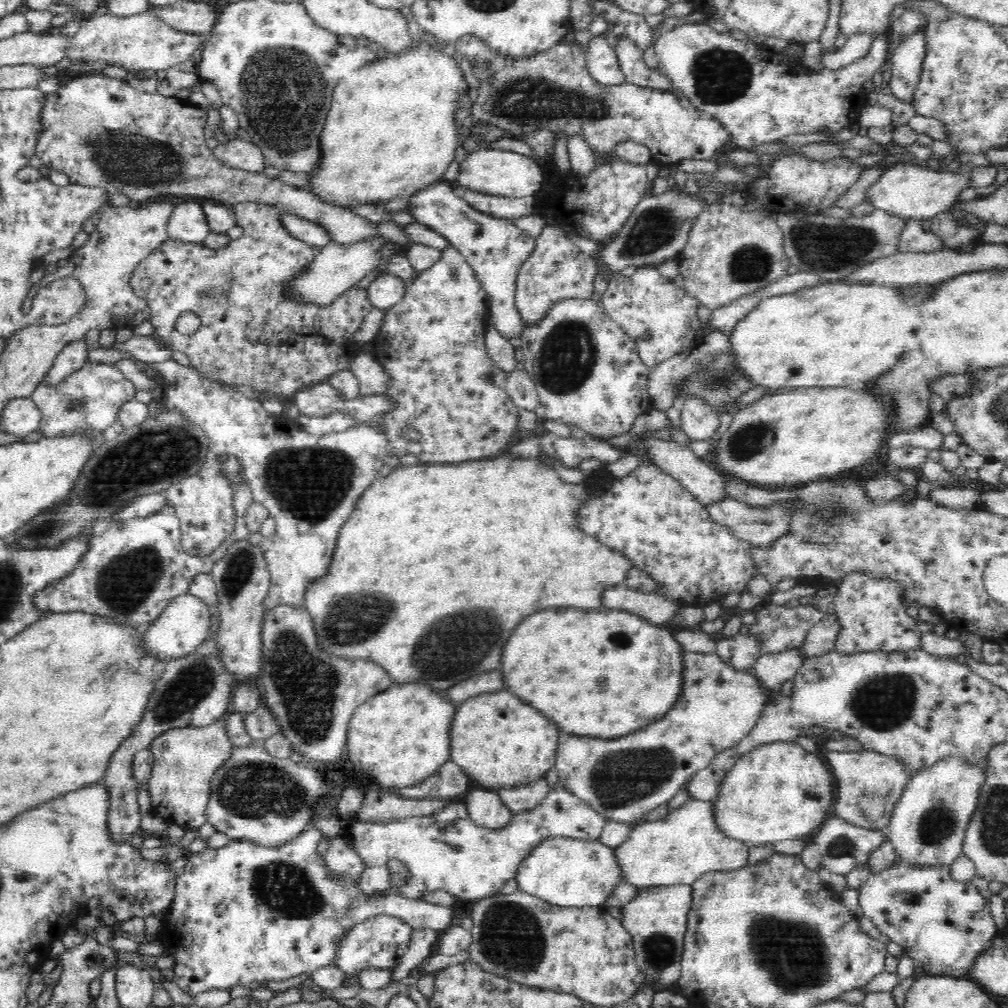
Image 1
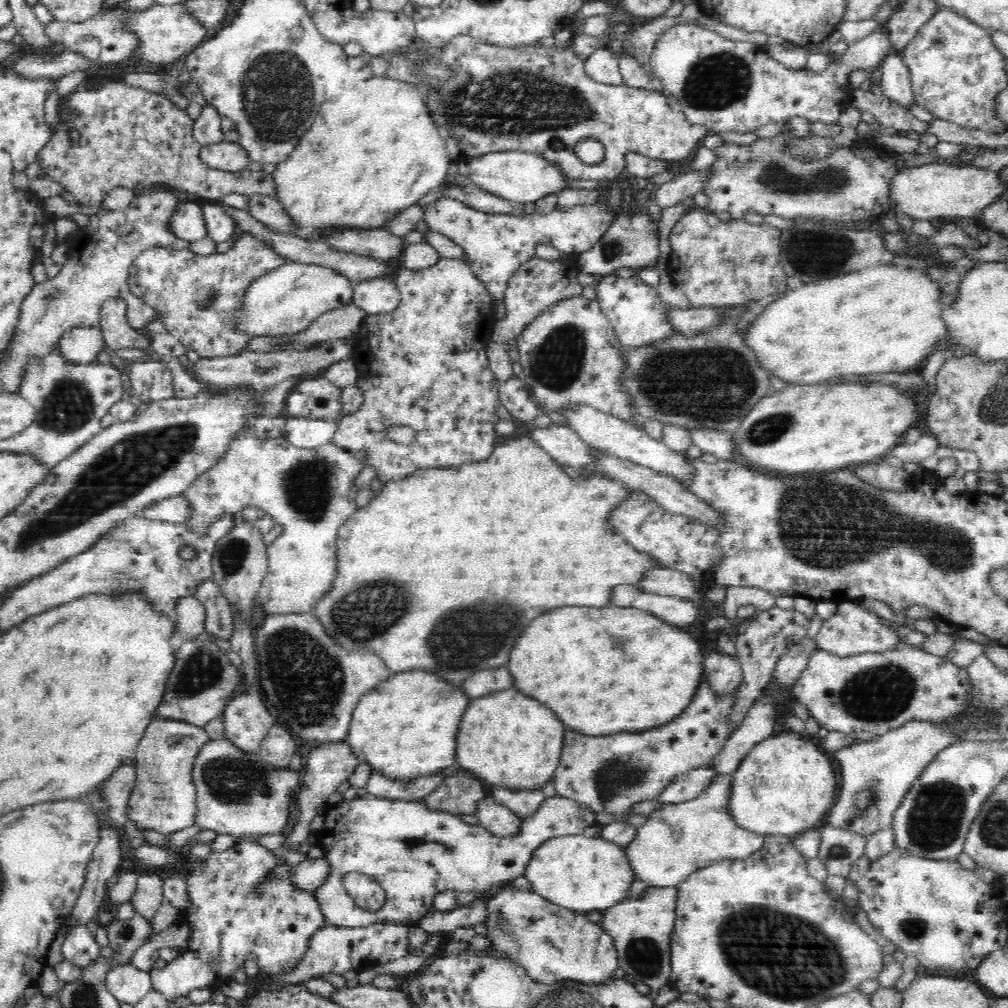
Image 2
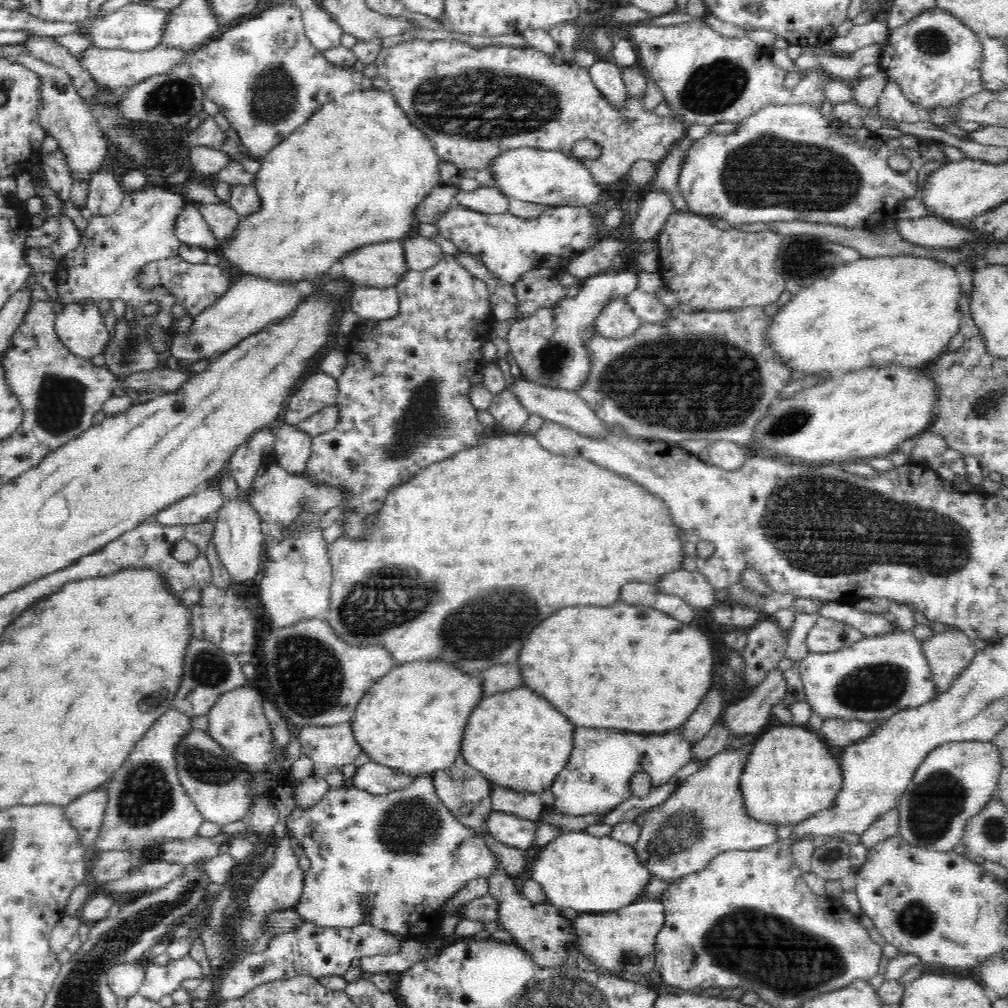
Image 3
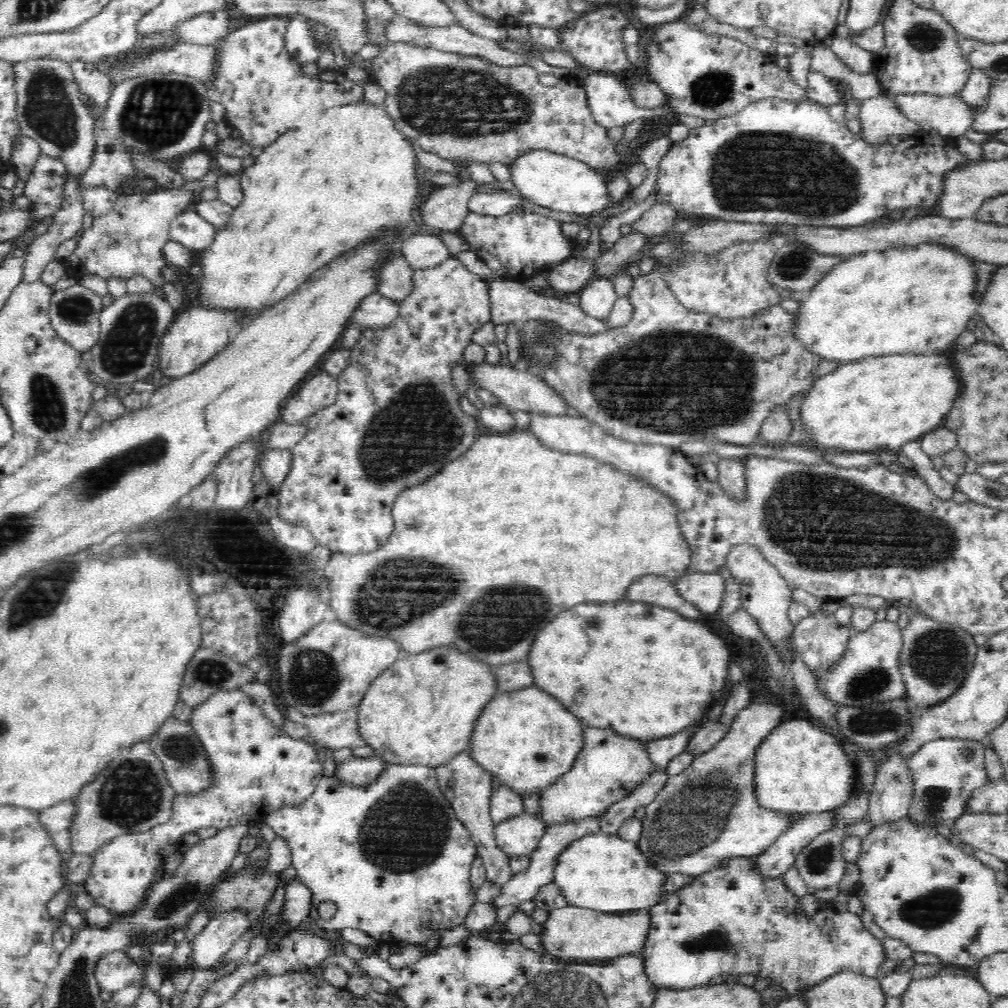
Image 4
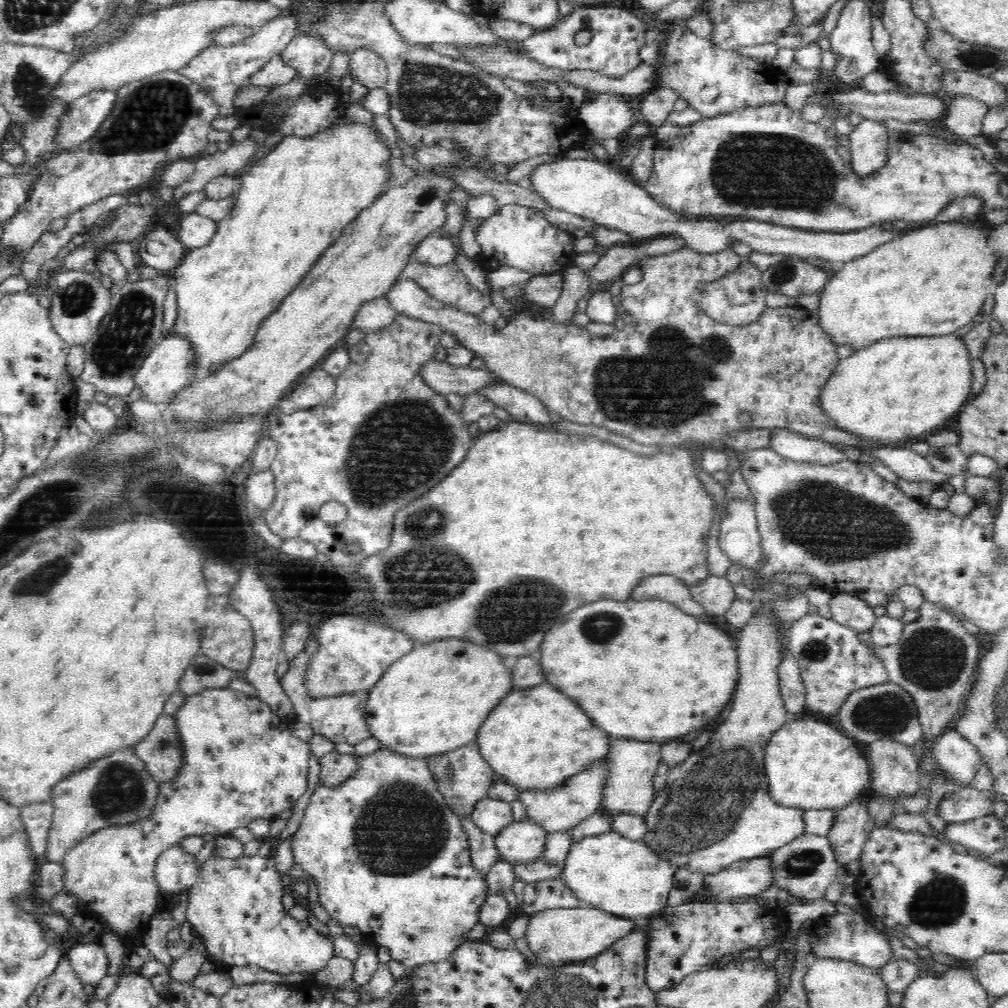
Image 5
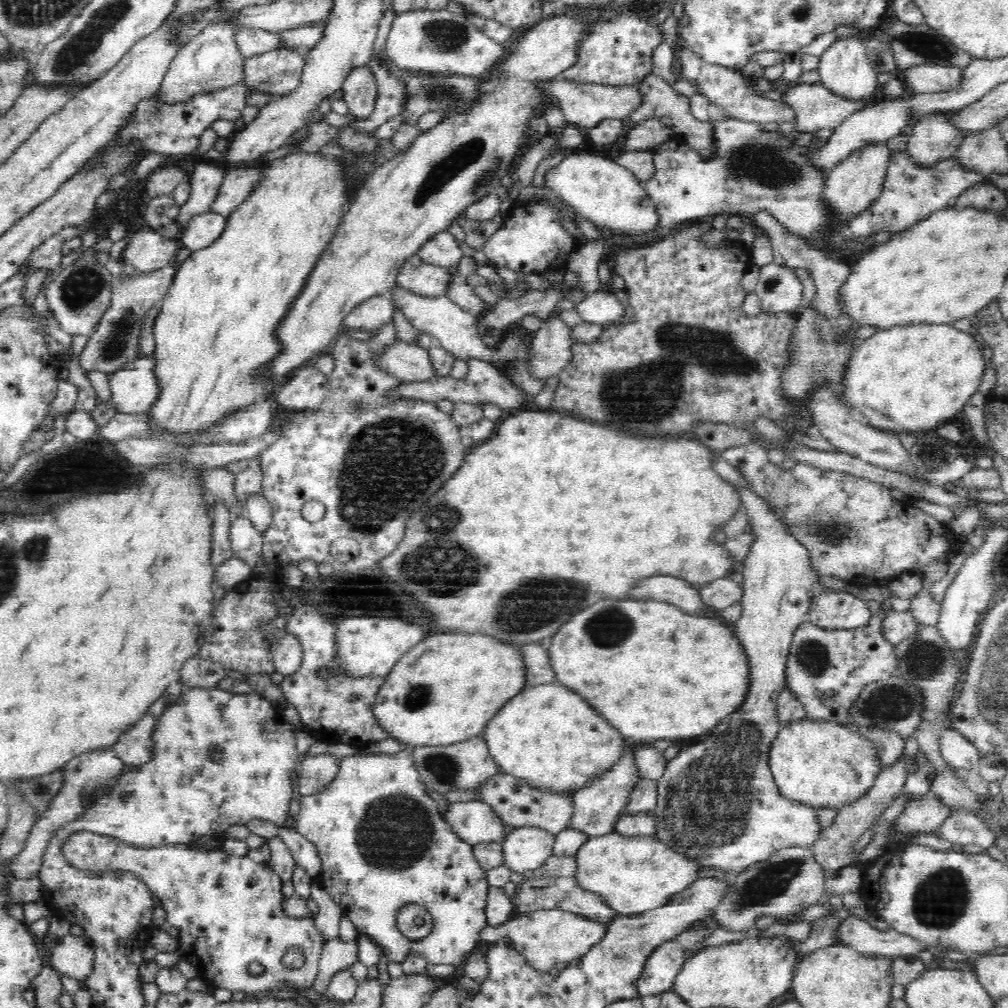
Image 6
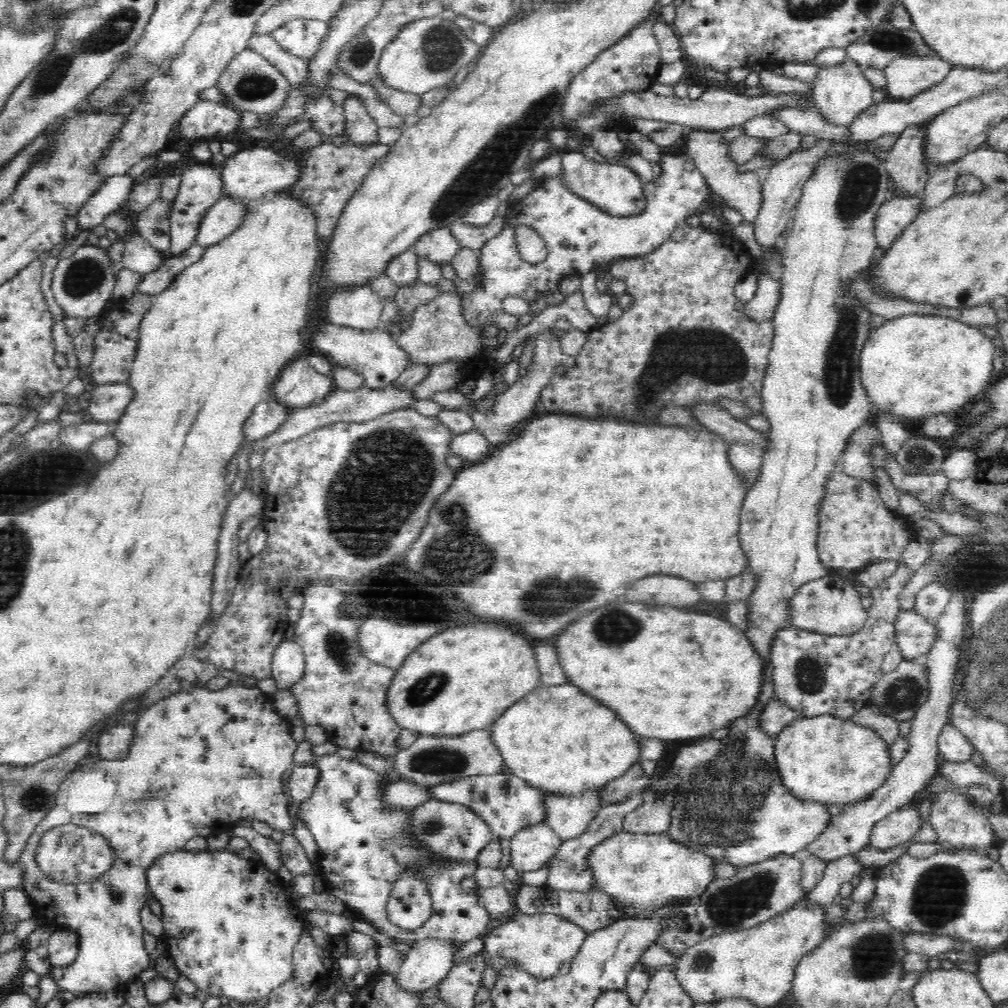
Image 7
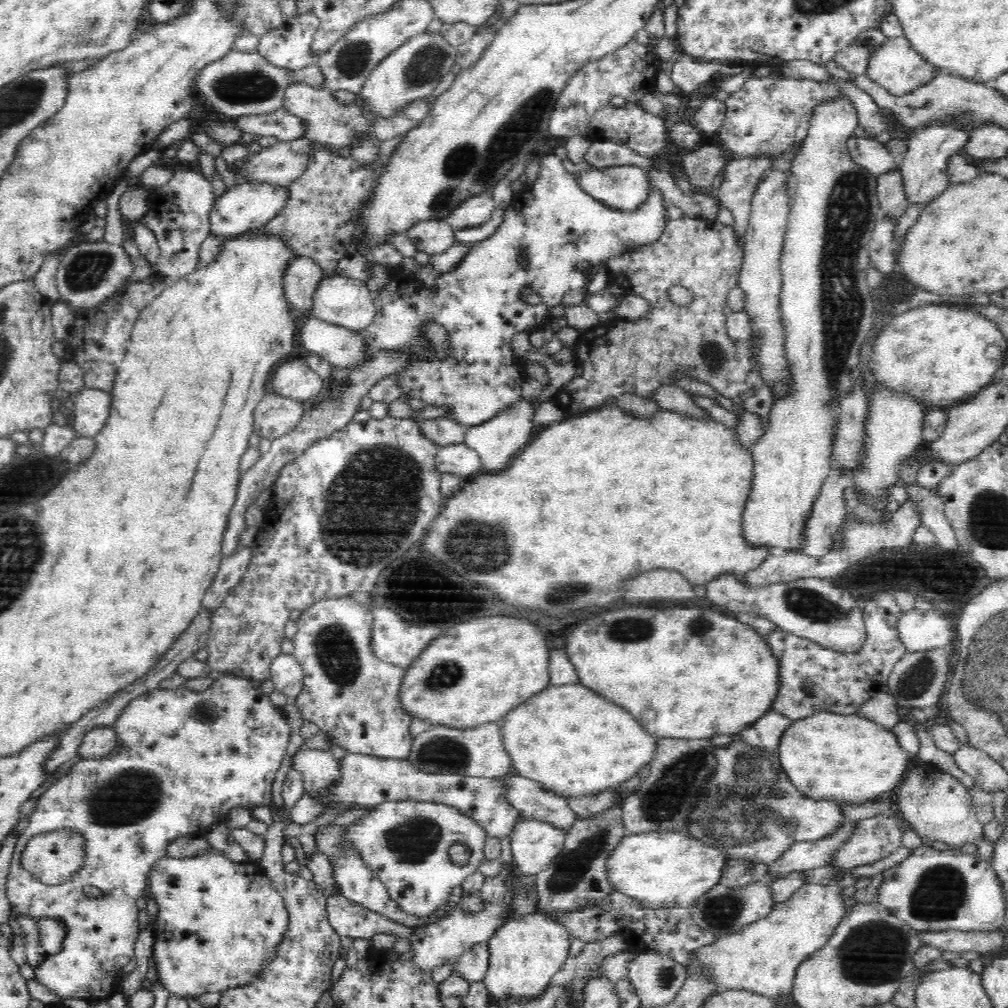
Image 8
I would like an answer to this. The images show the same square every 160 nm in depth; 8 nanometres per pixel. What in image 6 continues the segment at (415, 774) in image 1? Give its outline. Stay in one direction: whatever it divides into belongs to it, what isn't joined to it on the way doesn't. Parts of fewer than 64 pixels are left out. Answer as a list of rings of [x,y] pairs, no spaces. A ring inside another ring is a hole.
[[[429,634],[413,646],[385,677],[376,696],[375,718],[391,732],[391,737],[406,745],[448,746],[481,736],[486,724],[500,708],[527,686],[522,650],[512,642],[502,642],[488,634]]]

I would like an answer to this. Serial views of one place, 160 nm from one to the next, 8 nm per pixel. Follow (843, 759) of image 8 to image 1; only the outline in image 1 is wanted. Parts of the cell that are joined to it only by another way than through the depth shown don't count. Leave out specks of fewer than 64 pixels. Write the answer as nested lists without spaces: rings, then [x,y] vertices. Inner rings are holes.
[[[797,741],[772,742],[754,748],[738,758],[724,778],[721,790],[714,800],[714,815],[718,827],[732,838],[748,846],[763,846],[781,840],[804,840],[826,820],[834,802],[834,777],[828,764],[815,753],[804,750]]]

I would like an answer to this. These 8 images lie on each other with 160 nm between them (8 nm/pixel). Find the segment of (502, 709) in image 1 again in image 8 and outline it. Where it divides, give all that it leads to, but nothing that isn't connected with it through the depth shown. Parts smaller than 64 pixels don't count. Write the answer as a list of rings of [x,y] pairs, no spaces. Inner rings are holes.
[[[549,685],[528,702],[512,710],[502,721],[503,742],[512,757],[514,773],[538,782],[542,789],[564,797],[584,797],[614,790],[646,771],[656,757],[656,740],[626,710],[584,686]]]

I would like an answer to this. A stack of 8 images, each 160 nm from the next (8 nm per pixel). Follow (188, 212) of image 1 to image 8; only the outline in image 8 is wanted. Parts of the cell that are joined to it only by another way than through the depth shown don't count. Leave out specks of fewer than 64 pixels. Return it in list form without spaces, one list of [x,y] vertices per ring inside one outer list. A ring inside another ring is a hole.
[[[246,181],[230,186],[218,196],[210,212],[210,228],[214,235],[242,235],[251,229],[258,229],[272,220],[288,202],[290,188],[278,183]]]

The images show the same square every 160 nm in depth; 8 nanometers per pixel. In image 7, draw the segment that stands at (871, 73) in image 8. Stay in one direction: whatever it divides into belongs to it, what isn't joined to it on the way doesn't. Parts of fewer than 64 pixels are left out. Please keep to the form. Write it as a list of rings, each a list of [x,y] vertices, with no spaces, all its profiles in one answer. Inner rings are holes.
[[[899,54],[881,70],[885,76],[885,92],[895,101],[918,96],[927,88],[942,82],[953,66],[938,57]]]

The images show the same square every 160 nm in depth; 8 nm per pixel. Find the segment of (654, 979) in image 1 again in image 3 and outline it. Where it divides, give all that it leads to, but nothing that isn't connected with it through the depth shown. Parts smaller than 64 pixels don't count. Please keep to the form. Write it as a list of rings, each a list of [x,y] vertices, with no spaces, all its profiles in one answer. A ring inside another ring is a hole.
[[[642,900],[619,911],[578,913],[576,918],[569,920],[569,932],[573,934],[573,948],[592,964],[614,972],[632,972],[644,980],[646,974],[655,971],[653,942],[662,925],[663,905],[658,901]]]

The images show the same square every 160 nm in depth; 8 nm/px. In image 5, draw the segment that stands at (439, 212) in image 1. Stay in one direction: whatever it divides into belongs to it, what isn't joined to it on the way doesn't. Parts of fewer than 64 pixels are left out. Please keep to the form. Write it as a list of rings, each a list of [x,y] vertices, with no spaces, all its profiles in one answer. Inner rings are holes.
[[[515,205],[499,211],[490,218],[482,219],[476,233],[476,241],[482,248],[481,261],[488,269],[516,266],[531,274],[563,274],[574,266],[576,234],[561,230],[533,208]]]

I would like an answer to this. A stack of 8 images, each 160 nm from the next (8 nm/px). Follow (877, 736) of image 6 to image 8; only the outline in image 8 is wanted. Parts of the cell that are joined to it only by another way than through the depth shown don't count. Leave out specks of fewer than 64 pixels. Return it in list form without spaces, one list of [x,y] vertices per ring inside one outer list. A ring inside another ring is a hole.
[[[885,688],[875,693],[874,696],[870,697],[870,700],[860,706],[856,715],[874,720],[889,730],[893,730],[894,726],[901,722],[898,709],[896,697]]]

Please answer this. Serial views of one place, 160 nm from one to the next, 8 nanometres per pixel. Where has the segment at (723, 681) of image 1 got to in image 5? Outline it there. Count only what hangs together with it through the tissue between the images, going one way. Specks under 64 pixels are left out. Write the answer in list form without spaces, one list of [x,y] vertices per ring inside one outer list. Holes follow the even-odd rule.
[[[604,758],[600,764],[592,764],[588,771],[573,777],[566,785],[554,789],[546,789],[544,792],[539,789],[532,790],[519,790],[516,794],[516,800],[524,806],[524,819],[531,820],[534,824],[541,826],[547,833],[552,832],[565,832],[578,823],[581,823],[584,818],[594,814],[599,806],[599,792],[604,788],[604,772],[606,772],[607,758]]]

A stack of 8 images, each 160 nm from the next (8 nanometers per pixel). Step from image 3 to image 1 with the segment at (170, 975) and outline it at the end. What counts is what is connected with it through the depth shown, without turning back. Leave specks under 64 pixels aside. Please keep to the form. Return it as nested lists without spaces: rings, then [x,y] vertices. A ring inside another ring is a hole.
[[[314,825],[308,826],[306,830],[302,831],[296,838],[291,838],[286,844],[282,846],[274,846],[272,848],[259,846],[258,844],[249,841],[235,841],[227,840],[220,849],[207,848],[200,853],[188,853],[185,862],[184,872],[182,876],[178,876],[175,880],[175,895],[171,906],[164,914],[162,920],[162,929],[157,936],[162,945],[166,946],[166,951],[173,955],[174,964],[172,967],[172,980],[176,982],[176,986],[182,990],[182,992],[188,993],[190,996],[206,992],[208,990],[226,990],[232,991],[232,988],[246,987],[252,985],[252,982],[284,982],[284,980],[292,980],[292,978],[298,978],[302,974],[312,974],[318,968],[323,966],[334,965],[333,958],[336,952],[337,942],[341,939],[343,932],[349,931],[355,924],[365,921],[367,918],[377,914],[389,914],[396,918],[402,919],[410,928],[429,928],[430,930],[444,931],[455,925],[458,920],[458,912],[454,908],[446,906],[438,906],[429,903],[426,900],[408,900],[402,898],[399,895],[399,891],[396,888],[390,890],[390,894],[384,894],[380,898],[372,898],[367,900],[363,898],[355,888],[353,888],[353,882],[347,880],[330,880],[325,874],[325,868],[323,868],[322,856],[316,854],[316,846],[314,846]]]

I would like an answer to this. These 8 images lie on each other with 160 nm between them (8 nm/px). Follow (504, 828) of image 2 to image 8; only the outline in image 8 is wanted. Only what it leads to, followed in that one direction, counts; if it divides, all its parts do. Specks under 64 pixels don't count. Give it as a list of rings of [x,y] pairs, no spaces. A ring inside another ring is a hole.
[[[518,820],[510,835],[516,870],[529,875],[540,874],[567,842],[567,831],[562,827],[539,820]]]

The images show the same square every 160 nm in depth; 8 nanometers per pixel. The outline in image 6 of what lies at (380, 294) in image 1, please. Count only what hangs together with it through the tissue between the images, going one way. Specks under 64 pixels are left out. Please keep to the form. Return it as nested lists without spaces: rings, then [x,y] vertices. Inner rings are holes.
[[[389,295],[372,296],[344,315],[344,326],[368,331],[376,330],[393,320],[393,306],[394,302]]]

